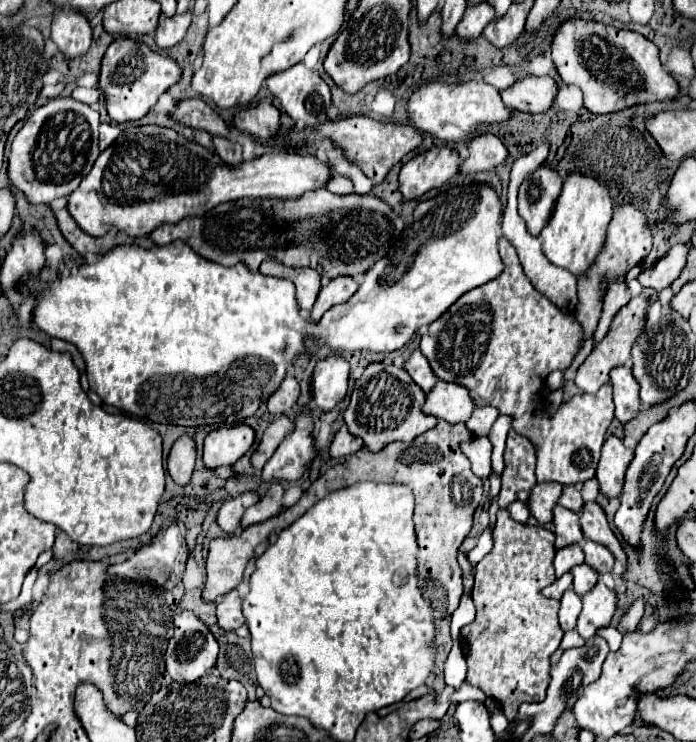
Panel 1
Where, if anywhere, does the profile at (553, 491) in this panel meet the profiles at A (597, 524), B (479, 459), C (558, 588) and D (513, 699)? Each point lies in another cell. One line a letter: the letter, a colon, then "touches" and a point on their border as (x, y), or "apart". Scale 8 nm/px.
A: apart
B: apart
C: apart
D: touches (530, 491)

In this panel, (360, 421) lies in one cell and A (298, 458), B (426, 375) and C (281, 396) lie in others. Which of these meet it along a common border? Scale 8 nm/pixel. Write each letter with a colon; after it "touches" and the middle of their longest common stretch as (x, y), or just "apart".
A: apart
B: touches (414, 380)
C: apart

